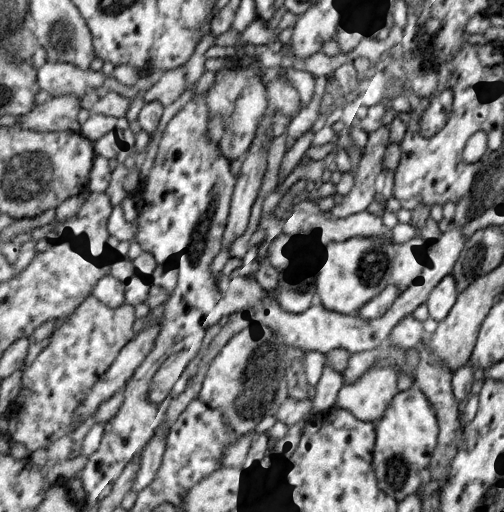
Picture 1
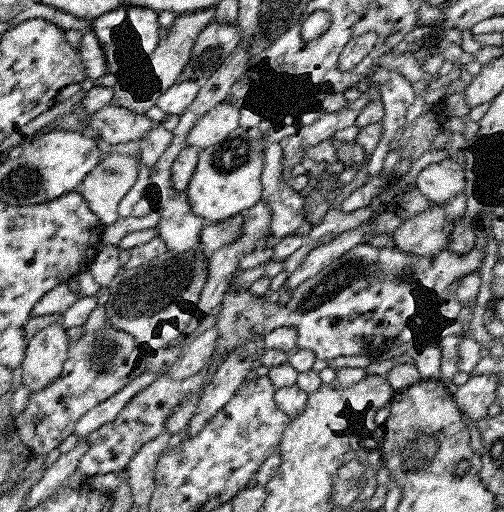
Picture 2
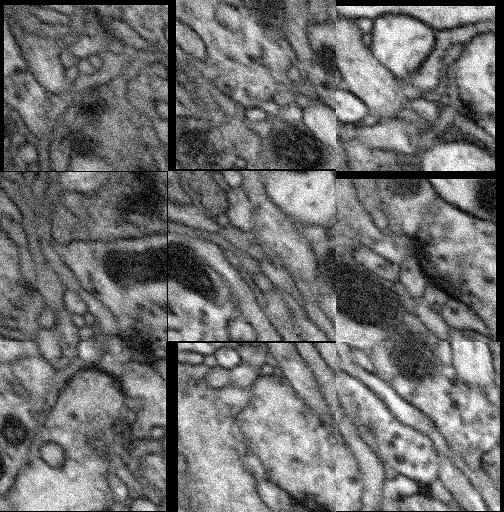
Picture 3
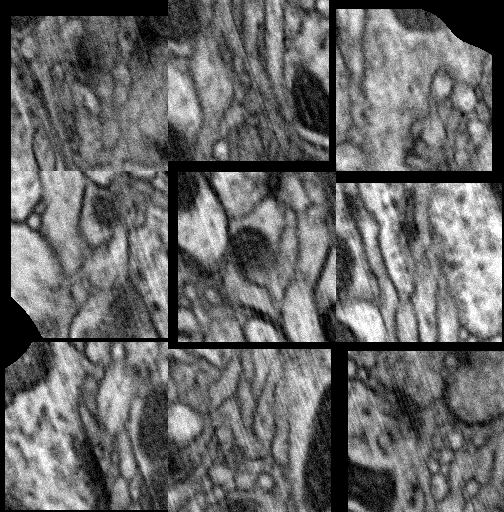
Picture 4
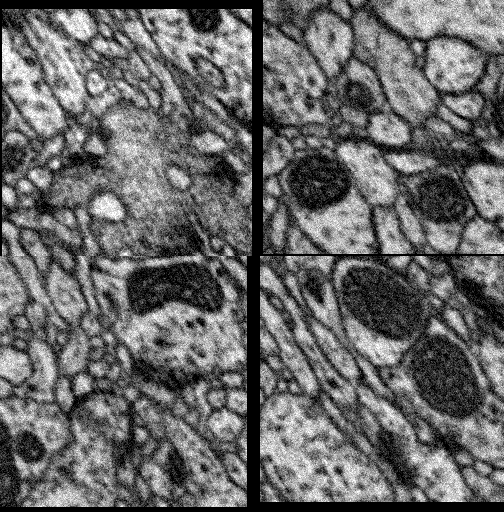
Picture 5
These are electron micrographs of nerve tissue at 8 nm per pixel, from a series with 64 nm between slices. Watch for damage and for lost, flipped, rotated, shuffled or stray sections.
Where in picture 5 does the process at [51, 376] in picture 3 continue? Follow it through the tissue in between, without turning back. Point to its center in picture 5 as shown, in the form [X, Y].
[40, 385]

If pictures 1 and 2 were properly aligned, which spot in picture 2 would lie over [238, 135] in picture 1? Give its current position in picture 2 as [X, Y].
[404, 234]

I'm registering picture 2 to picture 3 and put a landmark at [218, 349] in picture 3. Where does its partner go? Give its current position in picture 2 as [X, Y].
[313, 353]

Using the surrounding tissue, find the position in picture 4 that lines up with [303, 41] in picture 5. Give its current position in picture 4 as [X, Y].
[128, 283]

